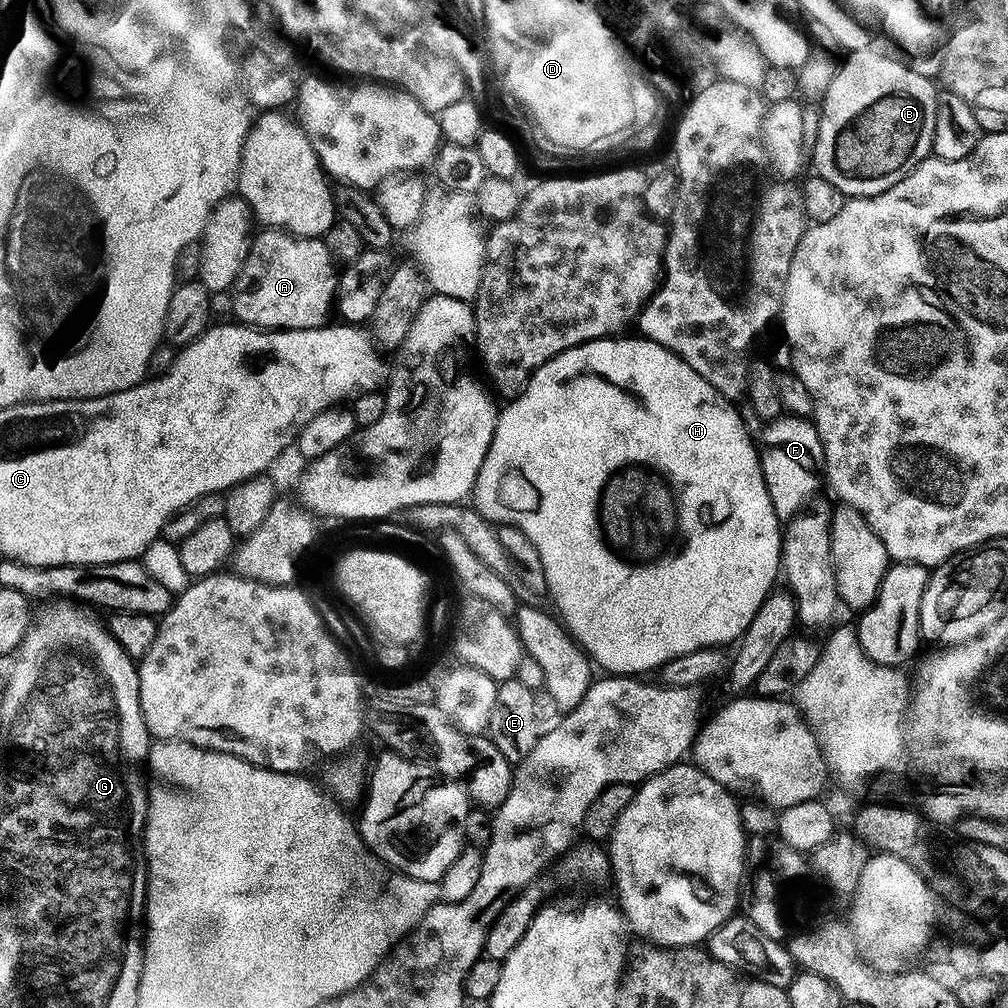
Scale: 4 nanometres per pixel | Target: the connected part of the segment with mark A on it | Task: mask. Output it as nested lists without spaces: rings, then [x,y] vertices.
[[[264,230],[252,241],[248,263],[234,285],[233,310],[241,324],[261,330],[306,330],[329,323],[342,280],[336,277],[337,261],[323,239],[293,236],[291,232]]]

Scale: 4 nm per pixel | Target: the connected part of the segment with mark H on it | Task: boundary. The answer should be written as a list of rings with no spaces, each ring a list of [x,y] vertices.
[[[624,338],[579,344],[555,356],[528,377],[526,387],[515,398],[509,399],[505,408],[499,409],[492,441],[470,496],[476,499],[474,507],[481,516],[497,525],[512,524],[534,542],[534,550],[538,550],[542,558],[547,595],[552,595],[560,611],[559,619],[571,639],[597,665],[600,663],[605,673],[636,676],[651,668],[659,670],[666,662],[699,648],[720,648],[739,641],[746,626],[750,626],[750,618],[758,614],[758,606],[762,606],[769,592],[773,591],[776,576],[778,580],[781,575],[782,522],[770,502],[762,478],[757,441],[748,433],[737,405],[714,390],[694,366],[666,346],[643,338],[620,339]]]

